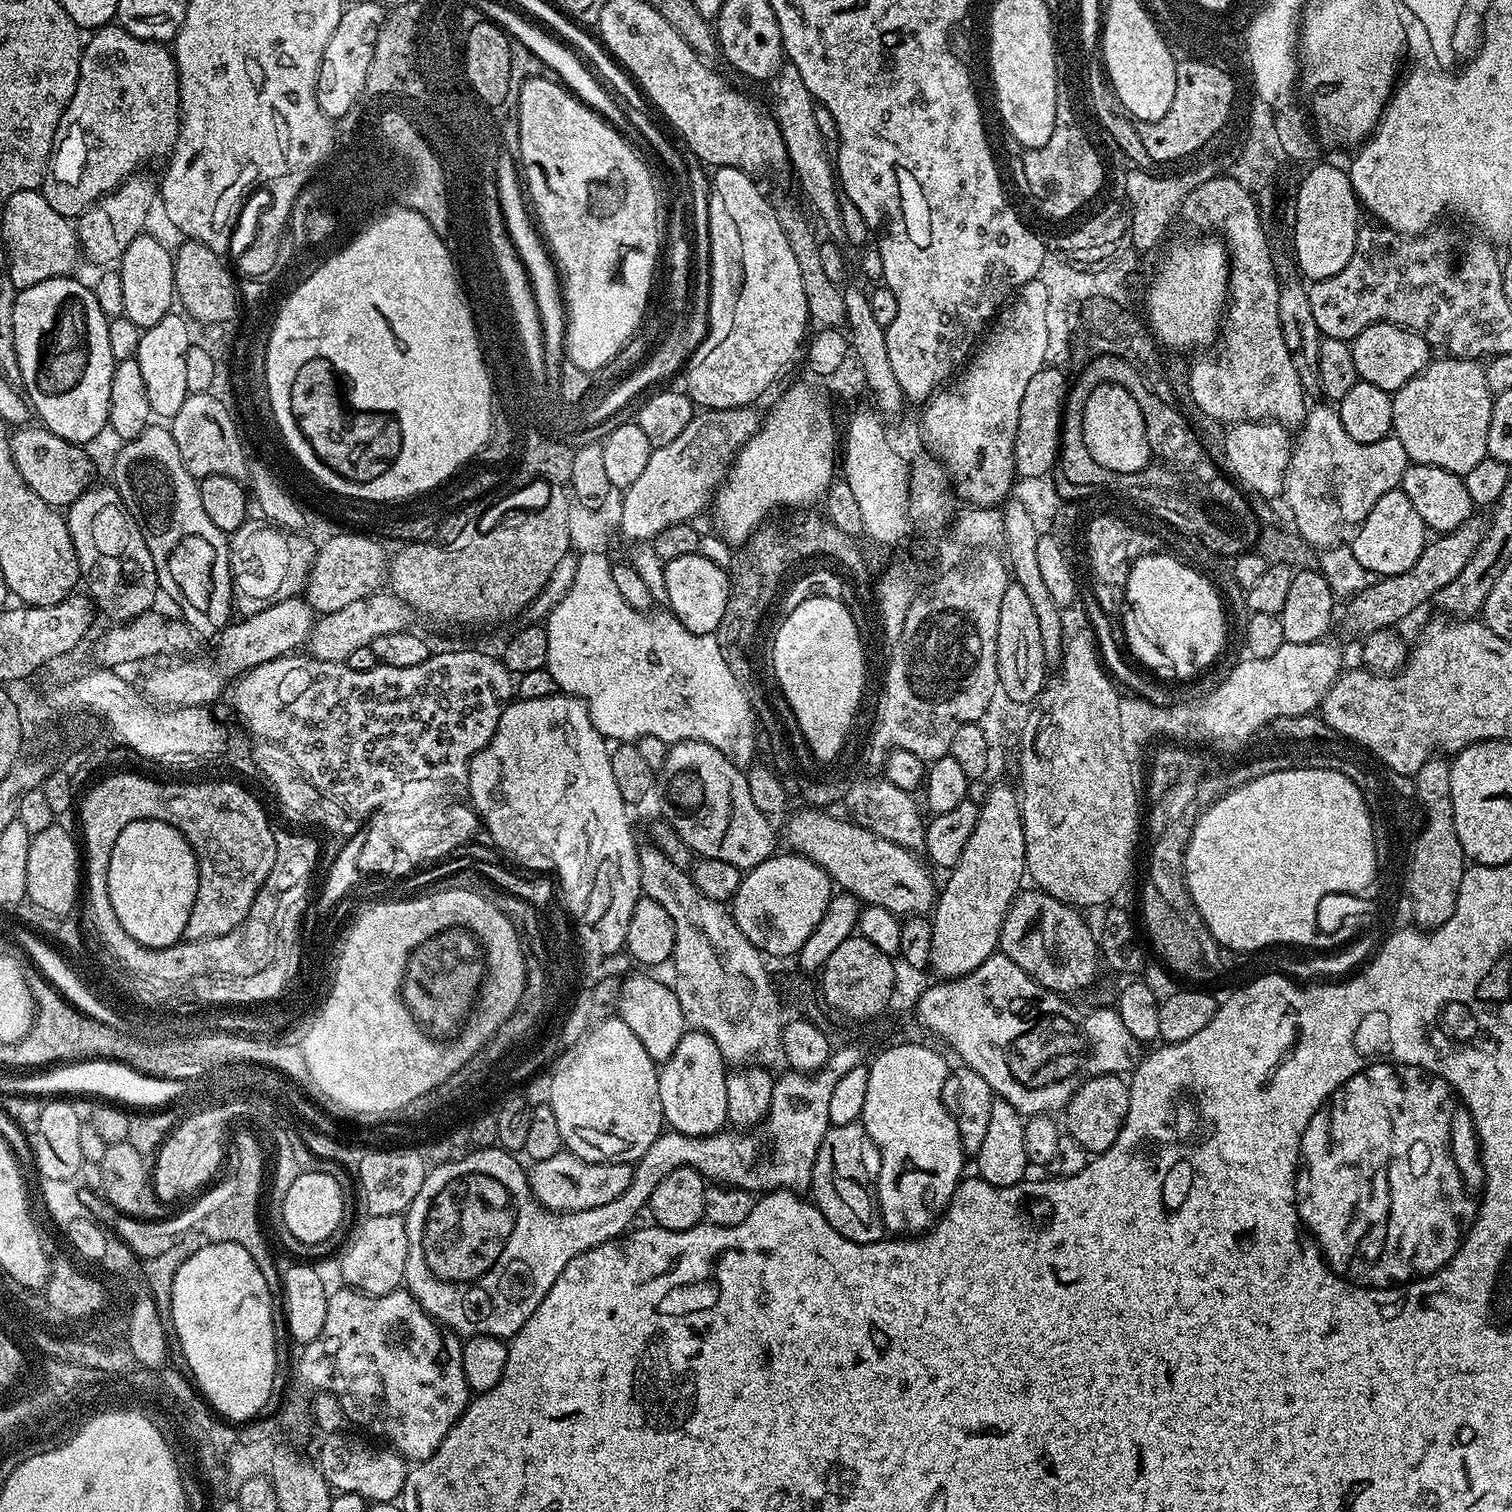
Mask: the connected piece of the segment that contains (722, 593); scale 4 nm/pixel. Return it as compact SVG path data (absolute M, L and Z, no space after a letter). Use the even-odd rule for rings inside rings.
M700 552L686 554L686 558L674 558L663 565L666 593L673 616L694 634L713 635L722 616L726 613L729 594L729 573L720 569L710 557Z

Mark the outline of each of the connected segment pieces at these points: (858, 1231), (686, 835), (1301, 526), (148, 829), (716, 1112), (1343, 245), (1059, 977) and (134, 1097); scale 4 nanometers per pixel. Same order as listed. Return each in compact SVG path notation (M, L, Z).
M857 1122L846 1126L831 1126L812 1171L811 1199L816 1209L850 1242L869 1244L885 1239L884 1219L880 1217L880 1203L876 1197L874 1173L880 1167L880 1151L869 1140L864 1125Z
M684 740L673 744L666 754L666 762L658 770L658 794L663 823L678 833L682 842L700 858L718 858L718 862L730 862L730 866L747 870L766 862L777 851L773 821L754 806L750 798L748 777L722 750L706 742Z
M1313 405L1309 409L1299 431L1295 433L1292 457L1284 475L1283 499L1288 500L1292 520L1296 523L1295 531L1316 550L1328 549L1337 543L1336 527L1339 524L1358 526L1366 514L1374 510L1374 502L1378 502L1382 494L1397 491L1404 483L1404 472L1410 463L1406 446L1402 446L1395 435L1390 434L1378 442L1357 442L1355 438L1350 438L1350 434L1346 434L1339 411L1331 405L1325 405Z
M164 821L130 822L114 842L106 887L118 921L146 948L165 948L182 940L199 886L196 856L186 837Z
M685 1031L674 1054L659 1065L658 1094L662 1097L664 1123L684 1136L713 1136L728 1124L726 1114L726 1061L722 1050L704 1032Z
M1316 164L1296 188L1296 217L1292 220L1291 251L1305 281L1325 280L1341 272L1354 254L1354 242L1362 227L1362 205L1343 167Z
M1021 890L1016 893L1016 901L1010 906L1000 931L999 951L1010 962L1022 966L1030 978L1034 978L1043 988L1052 992L1069 994L1088 988L1096 980L1096 971L1102 968L1102 959L1098 947L1098 936L1095 931L1088 929L1081 913L1071 904L1063 904L1058 898L1039 890Z
M83 1060L77 1067L71 1067L67 1063L59 1067L59 1074L38 1070L30 1072L26 1078L17 1077L11 1095L21 1094L46 1094L45 1096L75 1096L85 1092L88 1096L105 1096L108 1102L119 1102L121 1105L137 1104L140 1110L156 1110L161 1106L168 1106L172 1101L172 1084L156 1084L156 1080L140 1080L140 1076L132 1076L128 1072L129 1064L123 1068L112 1068L112 1060Z

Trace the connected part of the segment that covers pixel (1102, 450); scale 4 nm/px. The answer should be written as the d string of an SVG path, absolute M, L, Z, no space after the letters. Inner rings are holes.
M1100 384L1094 391L1087 393L1085 400L1088 401L1084 404L1084 417L1078 420L1078 426L1084 435L1086 449L1089 451L1090 457L1094 458L1099 466L1116 471L1118 474L1130 474L1146 467L1152 458L1152 446L1148 443L1142 412L1132 395L1117 384Z

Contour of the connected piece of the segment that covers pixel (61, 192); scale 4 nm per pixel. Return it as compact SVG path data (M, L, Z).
M105 26L87 37L80 54L80 73L74 98L66 106L56 131L56 146L42 191L58 214L78 218L107 192L112 192L147 160L167 157L180 133L180 79L176 57L163 43L134 38L125 28Z

